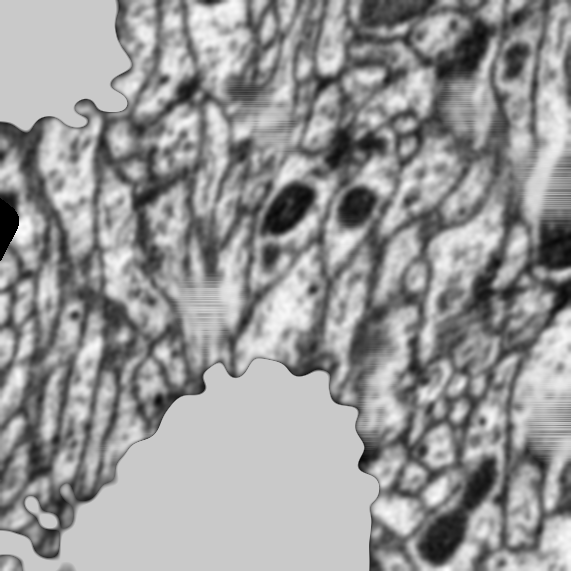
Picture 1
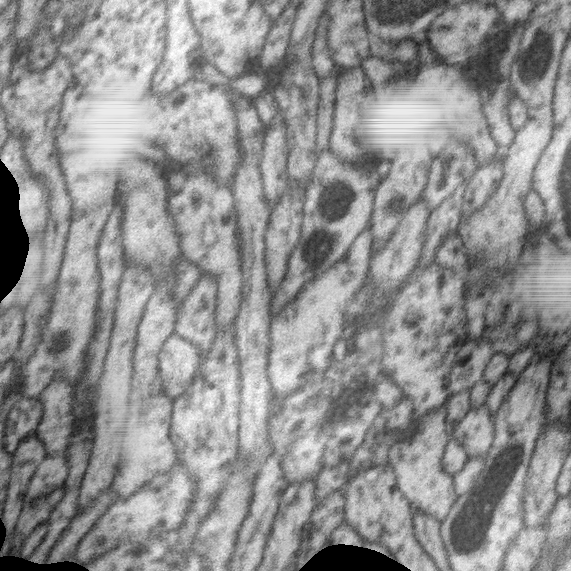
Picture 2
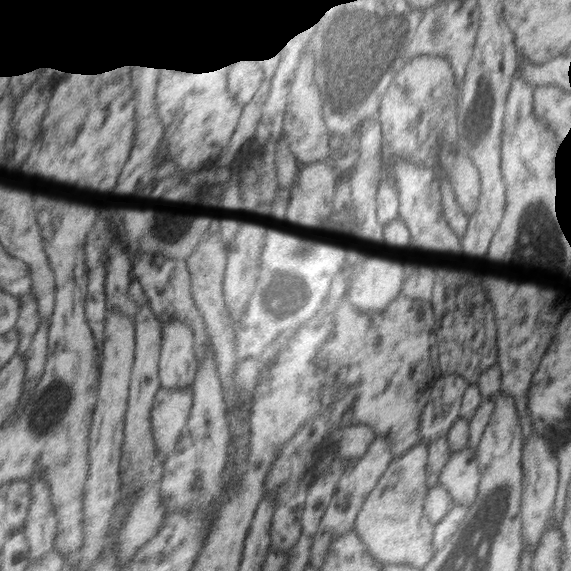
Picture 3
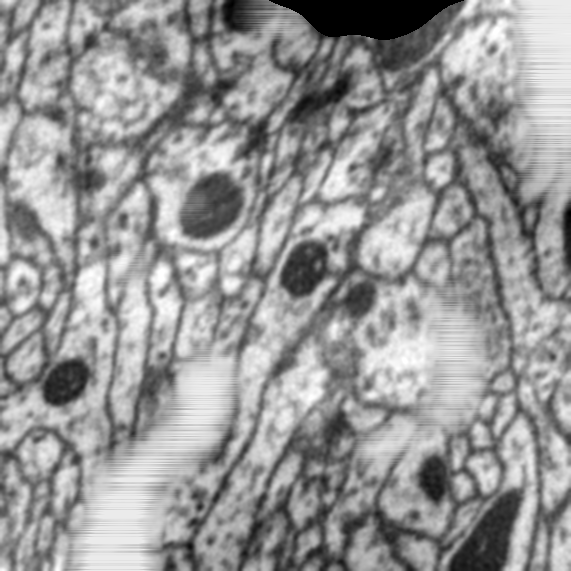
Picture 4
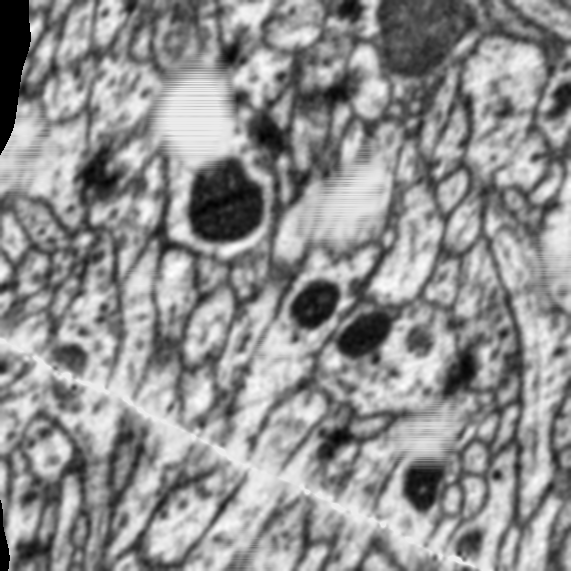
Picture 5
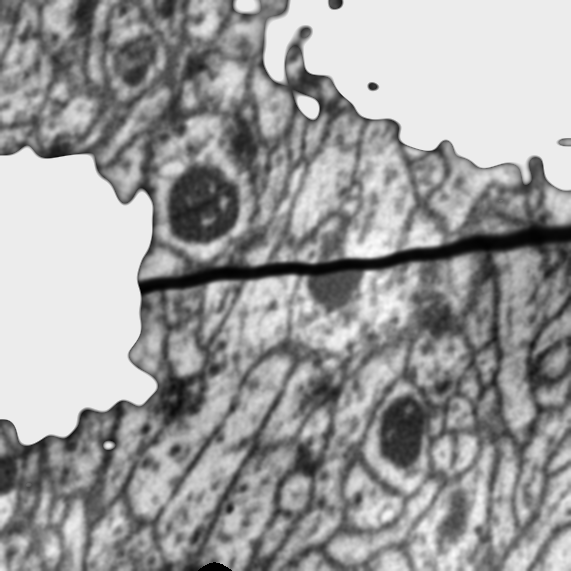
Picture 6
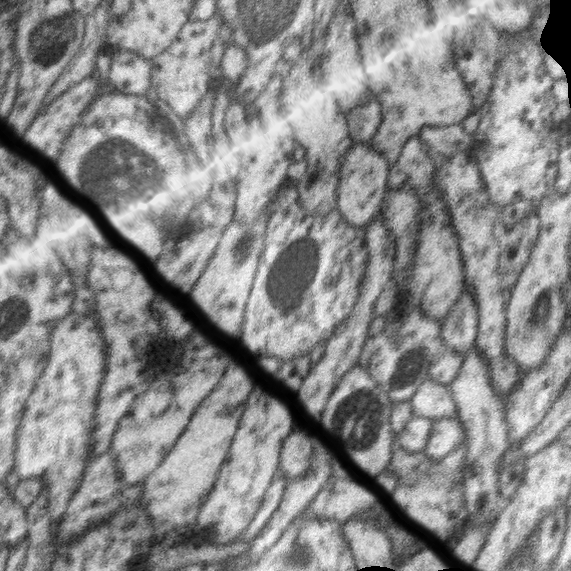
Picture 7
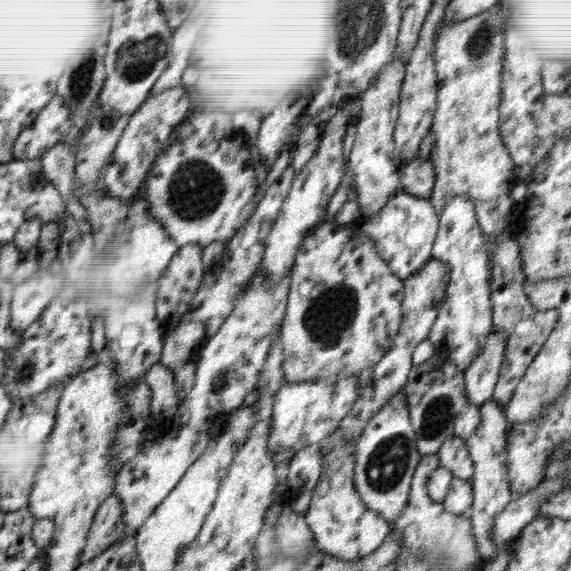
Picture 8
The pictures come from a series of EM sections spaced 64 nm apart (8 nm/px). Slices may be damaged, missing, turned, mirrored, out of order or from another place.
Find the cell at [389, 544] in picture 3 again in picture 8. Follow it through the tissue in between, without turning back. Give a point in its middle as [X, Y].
[389, 452]

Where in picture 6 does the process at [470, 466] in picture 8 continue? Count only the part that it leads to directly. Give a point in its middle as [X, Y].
[460, 415]

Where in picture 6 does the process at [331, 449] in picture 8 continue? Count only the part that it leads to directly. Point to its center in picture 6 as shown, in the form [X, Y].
[368, 506]

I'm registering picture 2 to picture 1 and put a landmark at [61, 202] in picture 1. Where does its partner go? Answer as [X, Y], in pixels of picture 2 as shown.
[71, 174]

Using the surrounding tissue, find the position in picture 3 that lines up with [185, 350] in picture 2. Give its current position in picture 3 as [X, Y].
[172, 406]

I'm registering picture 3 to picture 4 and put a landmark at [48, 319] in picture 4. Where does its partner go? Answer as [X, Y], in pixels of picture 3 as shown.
[33, 333]

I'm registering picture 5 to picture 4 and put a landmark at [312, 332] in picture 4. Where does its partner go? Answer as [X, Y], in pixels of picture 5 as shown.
[315, 359]

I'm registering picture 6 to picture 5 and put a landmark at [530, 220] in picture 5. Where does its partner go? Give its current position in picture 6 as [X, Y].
[521, 215]

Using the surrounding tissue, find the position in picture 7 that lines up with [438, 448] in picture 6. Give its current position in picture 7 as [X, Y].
[403, 435]

